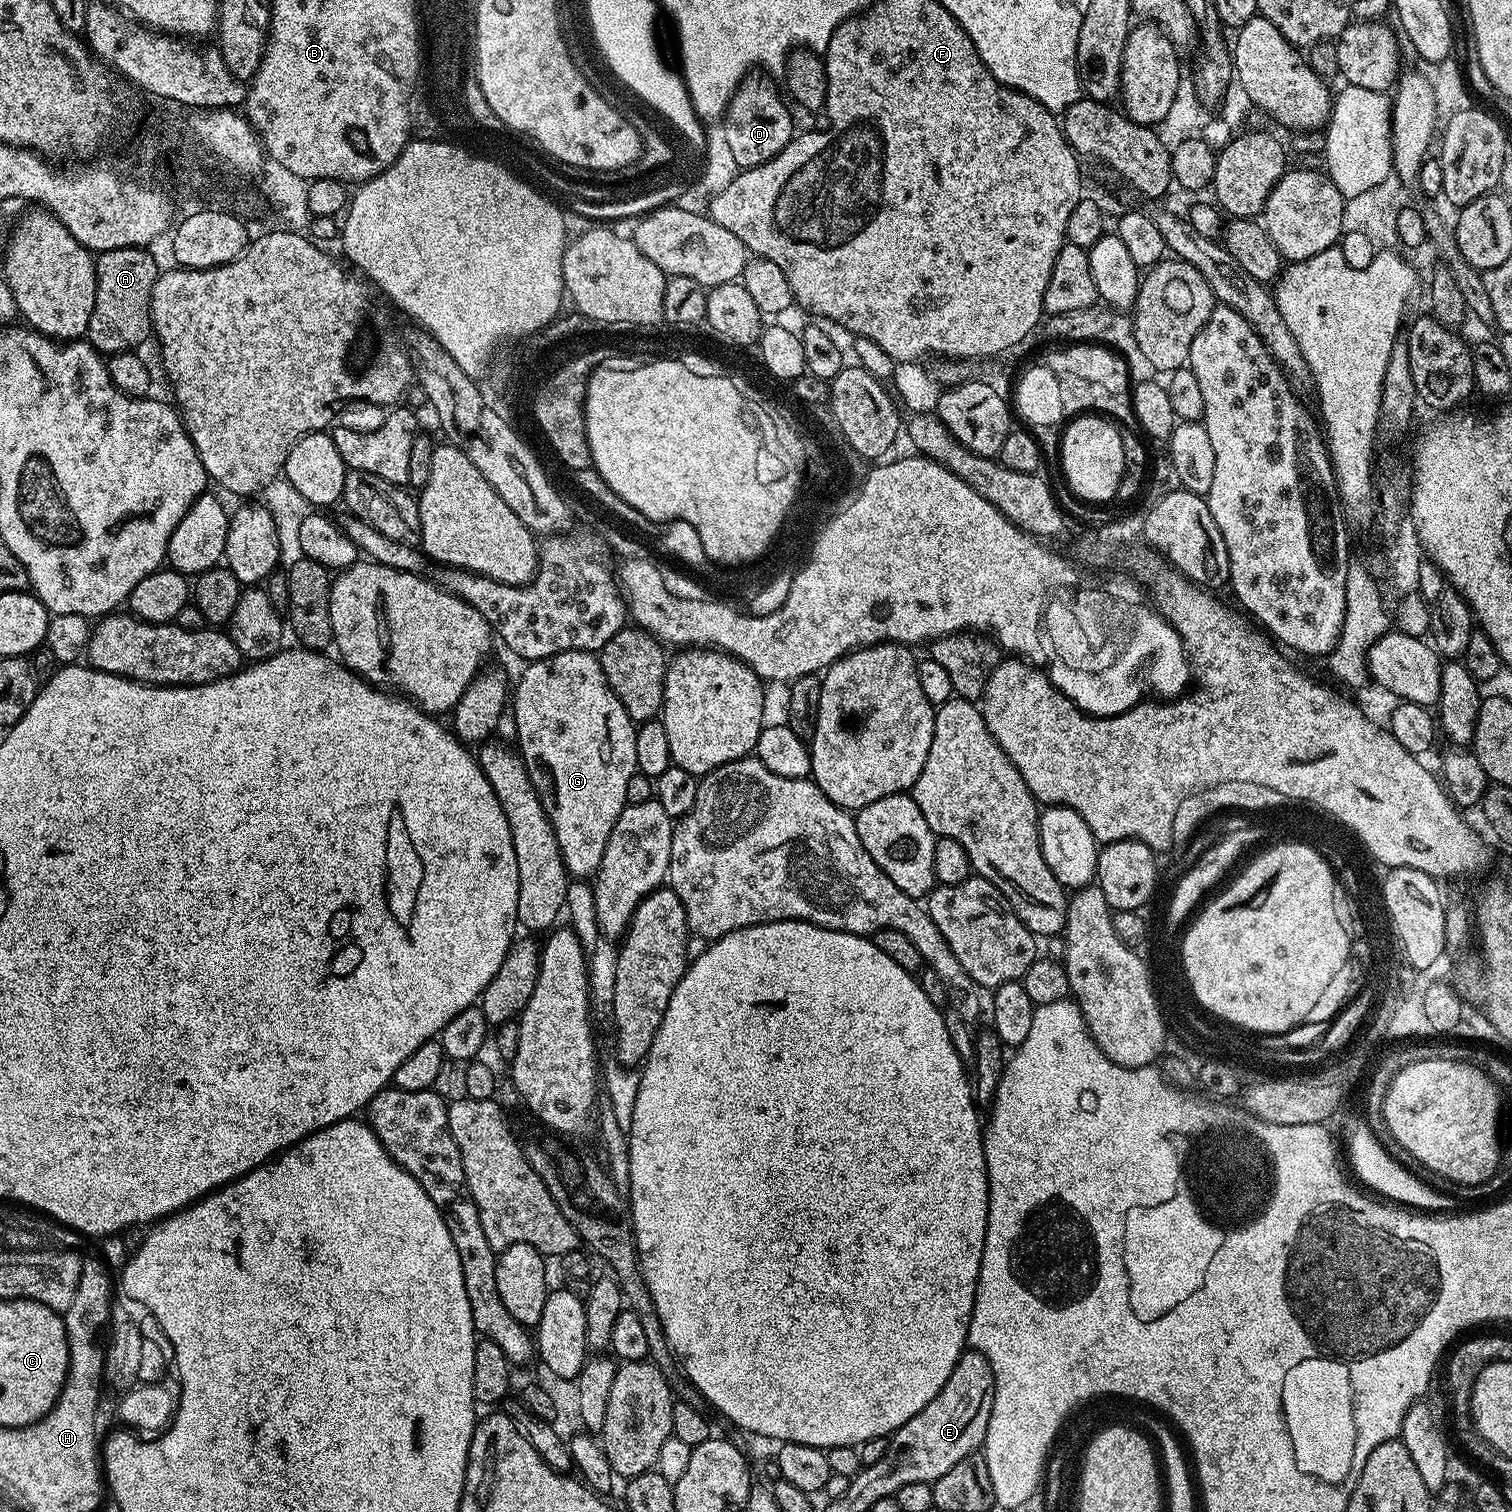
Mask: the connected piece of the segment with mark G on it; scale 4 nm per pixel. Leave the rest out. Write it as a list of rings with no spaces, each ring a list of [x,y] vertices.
[[[563,652],[562,654],[554,654],[550,658],[533,660],[525,668],[528,669],[521,674],[520,681],[517,684],[515,681],[514,695],[510,700],[510,707],[517,720],[517,738],[515,743],[518,745],[518,753],[525,764],[526,770],[529,772],[530,782],[533,783],[534,790],[541,800],[542,810],[545,811],[546,818],[549,819],[550,826],[553,827],[554,838],[557,839],[558,850],[561,851],[561,857],[567,868],[568,876],[572,878],[575,878],[575,876],[592,878],[595,877],[598,866],[602,862],[602,854],[606,852],[606,842],[610,838],[610,830],[614,830],[614,822],[618,822],[622,810],[630,800],[628,787],[632,784],[632,776],[635,777],[637,775],[636,759],[634,758],[634,738],[636,737],[637,725],[626,714],[622,702],[618,702],[614,690],[610,690],[610,686],[606,682],[606,674],[602,670],[599,659],[593,653]]]

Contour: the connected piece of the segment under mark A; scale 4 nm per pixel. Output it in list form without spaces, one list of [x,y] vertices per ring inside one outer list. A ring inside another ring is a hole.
[[[147,247],[119,248],[106,250],[96,256],[96,297],[94,298],[94,314],[90,314],[87,343],[101,354],[114,352],[130,352],[135,350],[143,340],[153,335],[152,330],[152,291],[158,275],[156,260]]]

